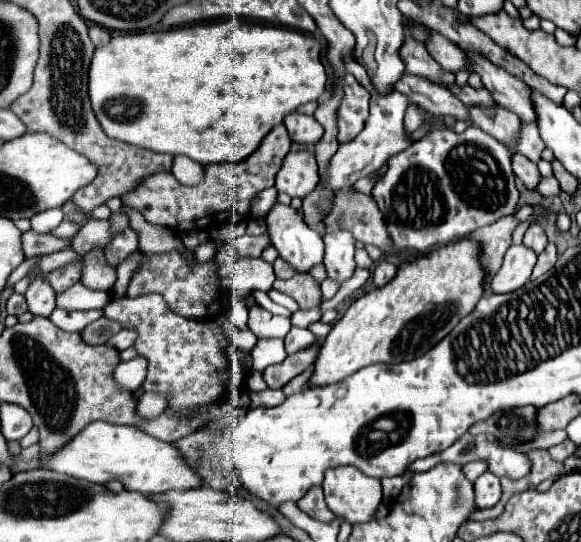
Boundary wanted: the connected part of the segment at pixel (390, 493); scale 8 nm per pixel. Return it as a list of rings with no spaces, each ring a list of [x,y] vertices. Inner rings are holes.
[[[405,471],[403,475],[387,477],[387,479],[381,481],[381,485],[383,485],[383,501],[385,501],[385,505],[391,505],[391,503],[395,501],[395,497],[399,497],[403,485],[405,485],[411,477],[413,477],[413,473],[411,473],[411,471]]]

